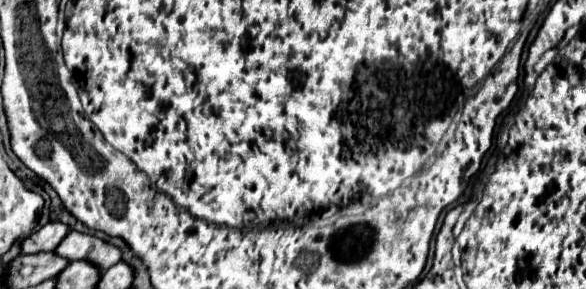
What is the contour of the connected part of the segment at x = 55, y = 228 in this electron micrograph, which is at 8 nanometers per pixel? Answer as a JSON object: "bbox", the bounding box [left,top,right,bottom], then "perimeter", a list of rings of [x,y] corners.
{"bbox":[20,223,70,255],"perimeter":[[[48,223],[20,243],[20,253],[28,255],[28,253],[54,251],[56,243],[60,243],[68,231],[70,229],[64,223]]]}

